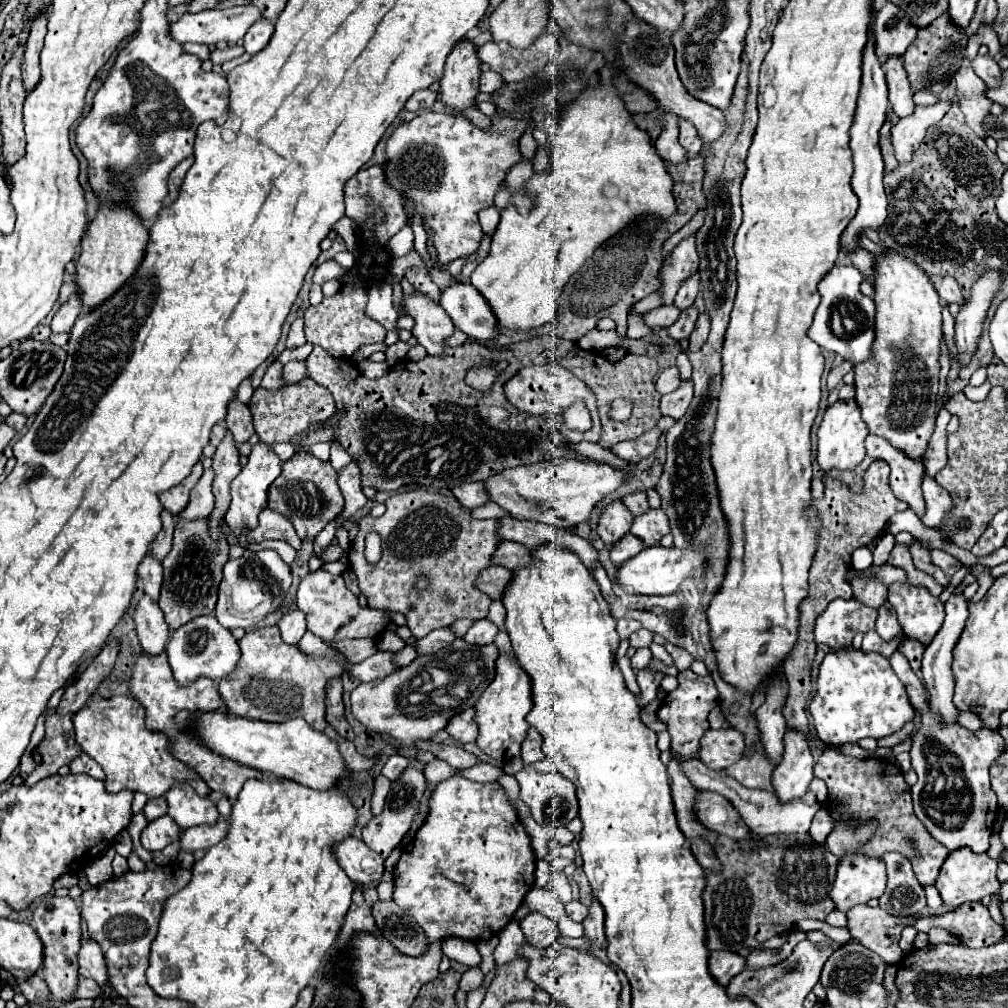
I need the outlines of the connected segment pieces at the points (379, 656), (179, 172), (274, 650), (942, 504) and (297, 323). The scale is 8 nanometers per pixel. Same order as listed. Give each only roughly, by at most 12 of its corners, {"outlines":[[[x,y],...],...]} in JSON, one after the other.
{"outlines":[[[376,652],[354,664],[360,682],[384,678],[394,670],[392,652]],[[194,158],[182,160],[168,176],[168,182],[176,188],[182,186],[188,168]],[[246,632],[218,682],[232,714],[326,728],[338,658]],[[928,474],[922,478],[926,500],[924,526],[938,528],[952,498]],[[302,318],[290,324],[286,348],[298,348],[306,344],[302,336]]]}

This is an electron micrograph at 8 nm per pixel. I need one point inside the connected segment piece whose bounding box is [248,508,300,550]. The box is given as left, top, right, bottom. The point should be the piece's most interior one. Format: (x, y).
(271, 526)

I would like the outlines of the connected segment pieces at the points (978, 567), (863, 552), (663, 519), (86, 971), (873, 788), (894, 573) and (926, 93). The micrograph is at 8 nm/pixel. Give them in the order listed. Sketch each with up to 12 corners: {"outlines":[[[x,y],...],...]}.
{"outlines":[[[980,562],[968,566],[980,584],[971,602],[984,598],[988,588],[994,584],[990,568]],[[866,546],[852,552],[852,568],[864,570],[872,564]],[[662,508],[634,518],[630,534],[656,546],[670,532]],[[92,938],[80,942],[78,974],[106,986],[104,954]],[[824,748],[814,776],[852,830],[874,818],[866,856],[904,854],[920,886],[948,852],[912,812],[888,758]],[[890,564],[876,568],[886,584],[906,582],[906,574]],[[923,88],[914,94],[916,105],[932,105],[938,98],[930,88]]]}

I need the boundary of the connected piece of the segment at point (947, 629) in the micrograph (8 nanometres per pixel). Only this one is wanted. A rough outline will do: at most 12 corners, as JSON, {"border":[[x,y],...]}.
{"border":[[964,596],[946,602],[944,624],[926,646],[922,676],[930,704],[956,722],[952,652],[968,616]]}

